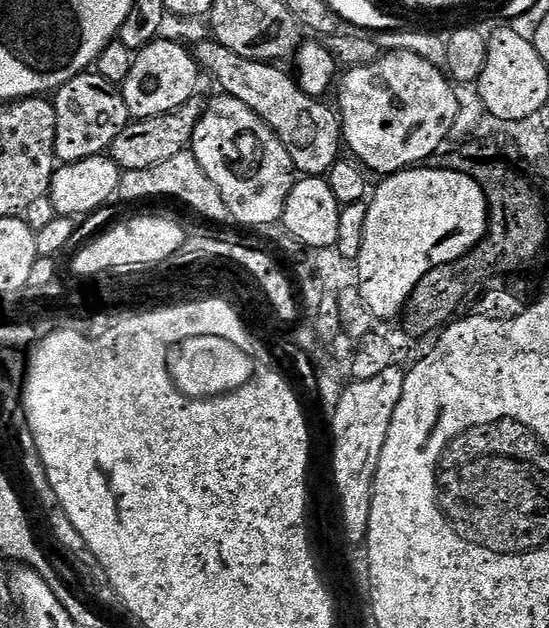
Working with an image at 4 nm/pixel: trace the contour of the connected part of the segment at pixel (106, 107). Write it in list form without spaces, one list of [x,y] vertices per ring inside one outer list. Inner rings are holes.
[[[99,72],[74,76],[54,94],[56,107],[56,157],[61,163],[77,162],[104,154],[127,128],[130,115],[121,87],[106,80]]]

